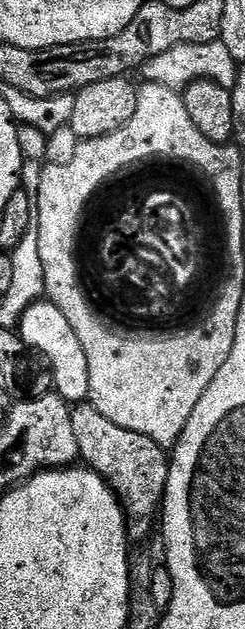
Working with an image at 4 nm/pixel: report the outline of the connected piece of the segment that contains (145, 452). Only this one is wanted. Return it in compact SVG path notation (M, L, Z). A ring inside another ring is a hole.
M91 403L75 404L71 409L73 418L73 434L77 437L77 450L79 460L92 472L105 481L119 497L119 505L123 508L123 515L127 517L127 542L128 545L143 544L151 536L151 531L156 531L157 521L161 516L163 496L167 492L167 479L171 462L168 449L157 446L149 438L137 434L133 430L125 430L117 426L117 422L109 422L101 410L97 410Z

